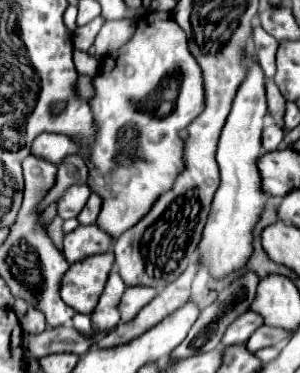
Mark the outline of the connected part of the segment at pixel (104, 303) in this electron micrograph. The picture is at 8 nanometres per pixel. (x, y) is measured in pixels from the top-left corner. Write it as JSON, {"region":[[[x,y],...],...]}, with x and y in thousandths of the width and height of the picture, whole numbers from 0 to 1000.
{"region":[[[380,716],[367,727],[367,743],[360,743],[360,759],[347,769],[347,786],[313,828],[313,839],[300,845],[300,855],[313,861],[313,877],[347,898],[360,893],[367,882],[380,882],[393,866],[400,866],[400,834],[393,834],[393,812],[400,812],[400,796],[413,786],[420,764],[393,732],[393,721]]]}

